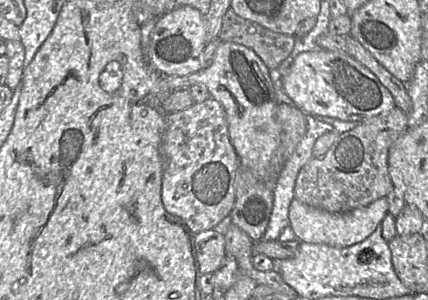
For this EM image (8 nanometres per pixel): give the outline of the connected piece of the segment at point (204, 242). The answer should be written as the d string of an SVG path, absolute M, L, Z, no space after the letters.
M214 229L195 233L195 260L199 274L218 270L226 257L225 238Z

